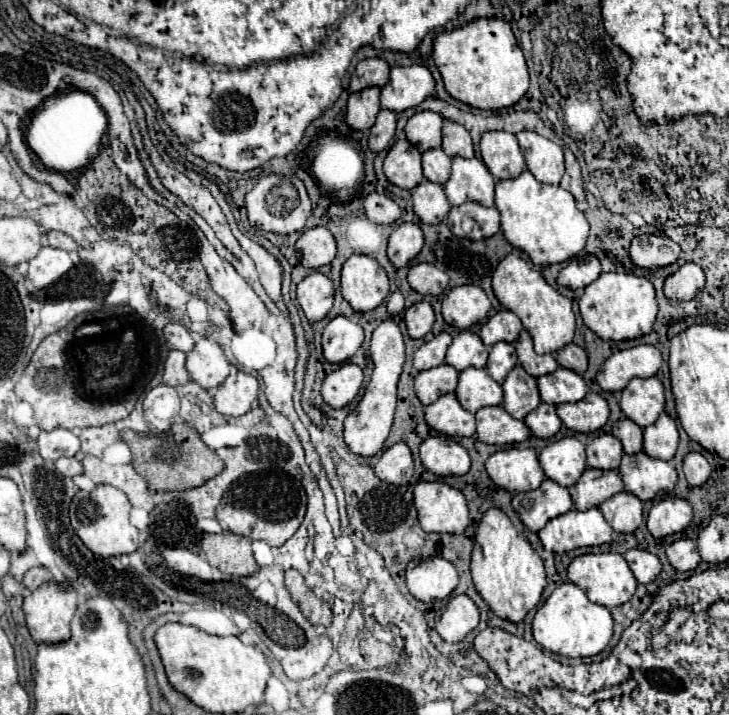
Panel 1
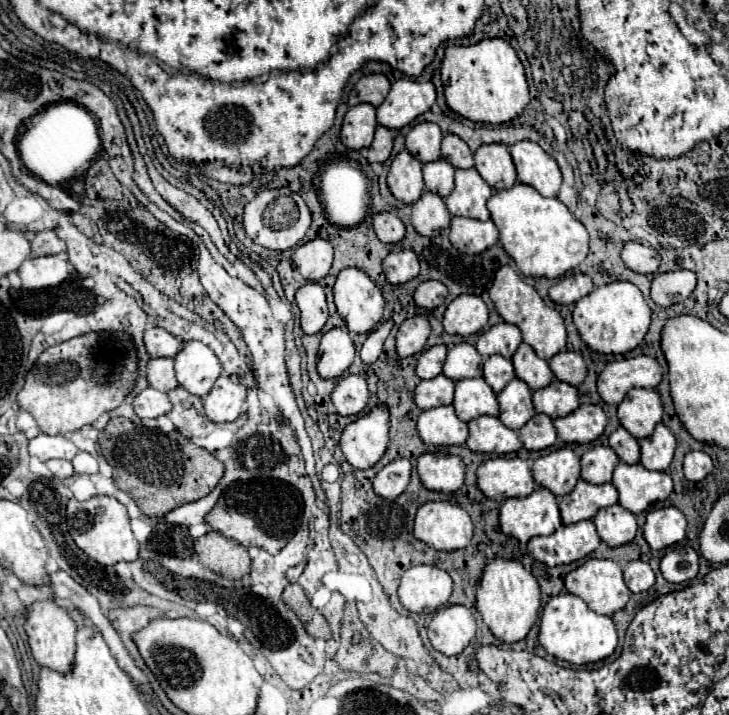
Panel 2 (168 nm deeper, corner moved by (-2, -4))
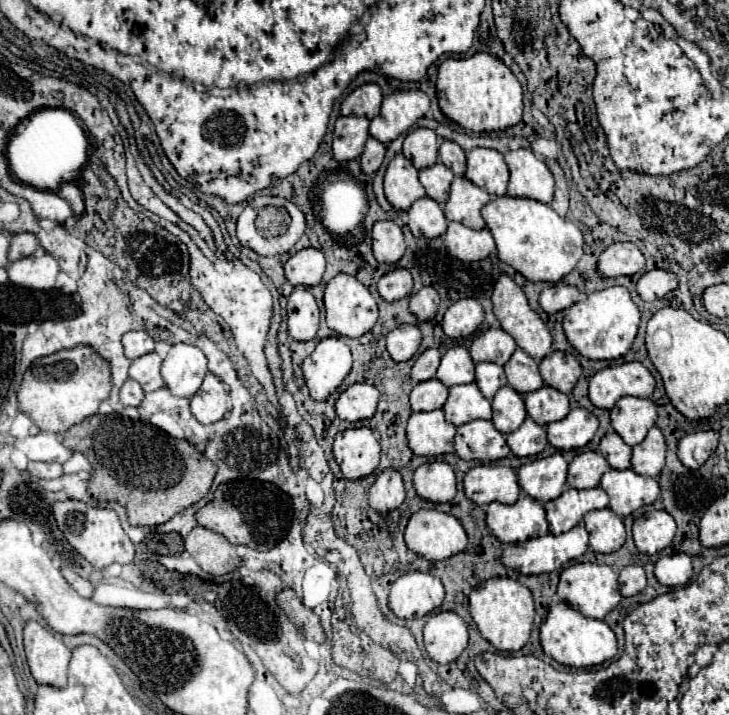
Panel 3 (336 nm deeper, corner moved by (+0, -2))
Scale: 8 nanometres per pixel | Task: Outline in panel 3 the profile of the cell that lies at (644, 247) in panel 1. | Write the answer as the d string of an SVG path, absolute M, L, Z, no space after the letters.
M615 242L601 256L597 270L603 276L633 276L645 268L645 256L633 242Z

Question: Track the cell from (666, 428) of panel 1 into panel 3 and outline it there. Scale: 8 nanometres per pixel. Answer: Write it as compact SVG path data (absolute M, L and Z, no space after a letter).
M653 426L647 434L647 438L633 446L633 458L631 458L631 468L637 470L637 474L645 476L659 476L663 466L665 466L665 438L657 426Z

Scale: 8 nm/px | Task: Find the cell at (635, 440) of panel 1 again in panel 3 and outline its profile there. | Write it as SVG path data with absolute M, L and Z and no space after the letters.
M609 430L601 438L599 452L607 458L607 462L615 470L627 470L631 466L631 446L625 444L623 438L615 430Z

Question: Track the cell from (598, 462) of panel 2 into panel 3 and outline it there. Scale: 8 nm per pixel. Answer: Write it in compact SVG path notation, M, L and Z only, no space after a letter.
M593 450L581 452L569 464L567 484L571 488L595 488L599 486L605 470L609 470L609 462L603 458L603 454Z

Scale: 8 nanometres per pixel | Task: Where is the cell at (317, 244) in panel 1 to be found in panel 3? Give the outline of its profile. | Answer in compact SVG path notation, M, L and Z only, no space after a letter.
M303 248L285 262L285 276L293 286L315 286L325 272L325 256L317 248Z

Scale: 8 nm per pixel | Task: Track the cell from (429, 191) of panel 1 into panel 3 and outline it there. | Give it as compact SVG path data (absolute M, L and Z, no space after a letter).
M423 196L413 204L415 204L415 212L409 212L409 222L407 222L413 236L415 238L443 236L449 220L445 218L441 206L429 196Z

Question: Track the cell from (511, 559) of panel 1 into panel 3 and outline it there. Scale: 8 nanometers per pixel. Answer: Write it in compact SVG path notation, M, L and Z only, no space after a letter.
M495 576L485 580L483 584L475 586L469 594L469 604L471 604L471 616L485 640L489 640L497 650L521 650L529 636L531 636L531 626L535 618L535 608L533 608L533 596L531 590L515 582L513 578L507 576Z

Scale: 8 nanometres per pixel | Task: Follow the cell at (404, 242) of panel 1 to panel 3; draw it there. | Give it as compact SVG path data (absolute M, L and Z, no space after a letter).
M395 266L393 270L389 270L387 274L381 276L377 290L379 290L381 298L385 298L387 302L401 300L403 296L411 294L411 290L413 290L413 276L409 274L409 270Z

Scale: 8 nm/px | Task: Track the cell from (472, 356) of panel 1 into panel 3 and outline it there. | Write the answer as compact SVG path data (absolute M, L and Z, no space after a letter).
M463 346L449 348L441 358L437 378L445 386L457 386L457 384L473 382L475 380L475 362L473 362L469 350Z

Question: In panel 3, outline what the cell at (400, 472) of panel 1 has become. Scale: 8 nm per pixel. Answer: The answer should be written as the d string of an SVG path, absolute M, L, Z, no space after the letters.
M385 468L369 488L369 504L377 512L385 512L401 506L403 500L405 500L405 486L401 472L395 468Z

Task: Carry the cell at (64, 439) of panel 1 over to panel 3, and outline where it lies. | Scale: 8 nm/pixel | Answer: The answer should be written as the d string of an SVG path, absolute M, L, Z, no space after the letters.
M39 432L35 436L27 436L23 440L15 442L15 448L23 450L29 460L41 460L41 462L67 462L73 456L73 450L69 450L59 434L51 432Z

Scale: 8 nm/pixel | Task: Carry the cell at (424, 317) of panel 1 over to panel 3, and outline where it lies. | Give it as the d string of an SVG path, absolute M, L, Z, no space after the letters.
M401 324L387 334L387 352L395 362L409 360L421 344L421 330L415 324Z

